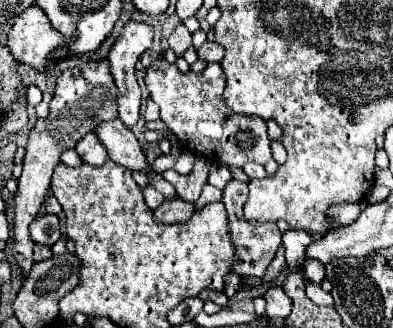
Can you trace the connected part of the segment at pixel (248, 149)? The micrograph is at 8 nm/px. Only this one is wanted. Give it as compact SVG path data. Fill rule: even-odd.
M156 59L148 67L146 87L152 101L156 101L160 107L160 119L194 155L230 167L242 167L246 161L266 165L272 159L266 121L262 121L260 117L238 115L222 101L226 75L222 73L220 63L210 63L202 73L196 75L192 71L180 73L178 67L168 65L166 59Z

